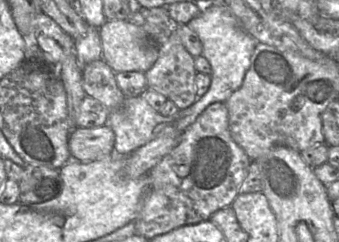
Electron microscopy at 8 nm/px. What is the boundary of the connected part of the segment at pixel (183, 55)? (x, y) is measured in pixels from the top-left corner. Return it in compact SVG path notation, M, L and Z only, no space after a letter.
M173 25L167 40L159 45L157 60L145 72L146 85L184 109L197 99L196 73L194 57L182 45Z

